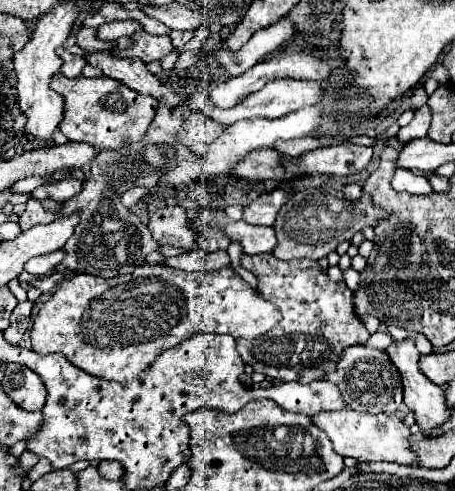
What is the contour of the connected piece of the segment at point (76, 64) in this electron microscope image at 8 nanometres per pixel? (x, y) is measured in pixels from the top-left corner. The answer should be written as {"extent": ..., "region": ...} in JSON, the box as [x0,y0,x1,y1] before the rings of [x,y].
{"extent":[58,47,86,79],"region":[[[60,47],[60,49],[58,49],[58,57],[64,61],[64,63],[62,63],[62,69],[60,69],[60,71],[62,71],[66,77],[70,77],[70,79],[78,77],[78,75],[82,73],[82,67],[86,65],[86,61],[84,61],[82,57],[68,53],[64,47]]]}

